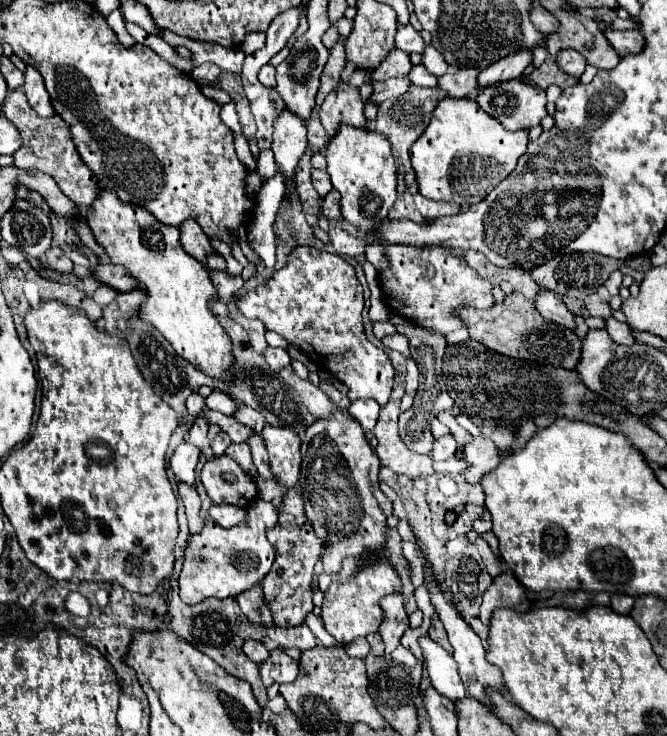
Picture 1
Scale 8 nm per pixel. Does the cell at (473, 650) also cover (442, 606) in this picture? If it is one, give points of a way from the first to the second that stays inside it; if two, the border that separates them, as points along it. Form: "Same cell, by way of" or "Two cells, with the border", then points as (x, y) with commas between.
Same cell, by way of (458, 628)

